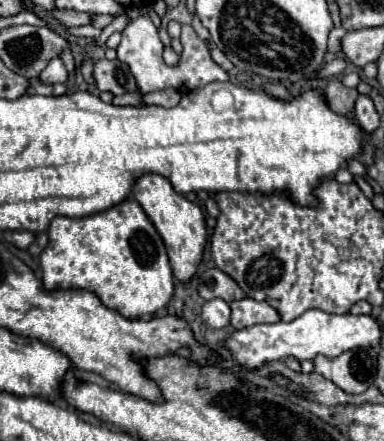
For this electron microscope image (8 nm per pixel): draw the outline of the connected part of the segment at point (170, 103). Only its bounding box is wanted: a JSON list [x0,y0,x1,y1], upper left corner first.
[143,88,181,108]

